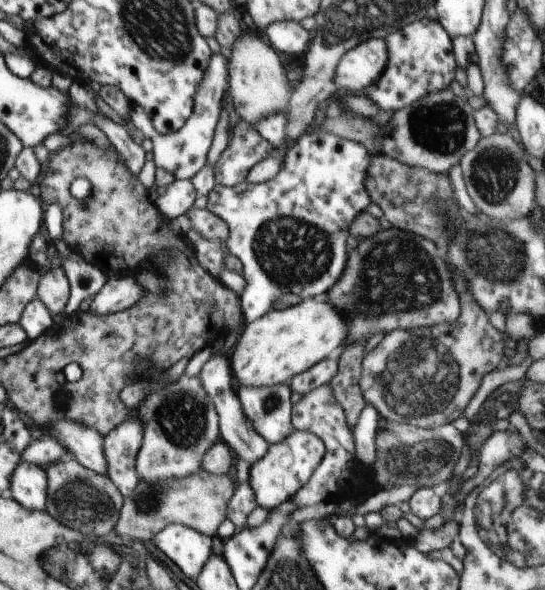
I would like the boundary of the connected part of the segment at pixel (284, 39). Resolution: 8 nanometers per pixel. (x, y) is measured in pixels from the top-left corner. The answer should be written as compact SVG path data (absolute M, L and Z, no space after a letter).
M291 20L274 21L265 34L270 44L286 58L302 57L314 37L312 31Z

